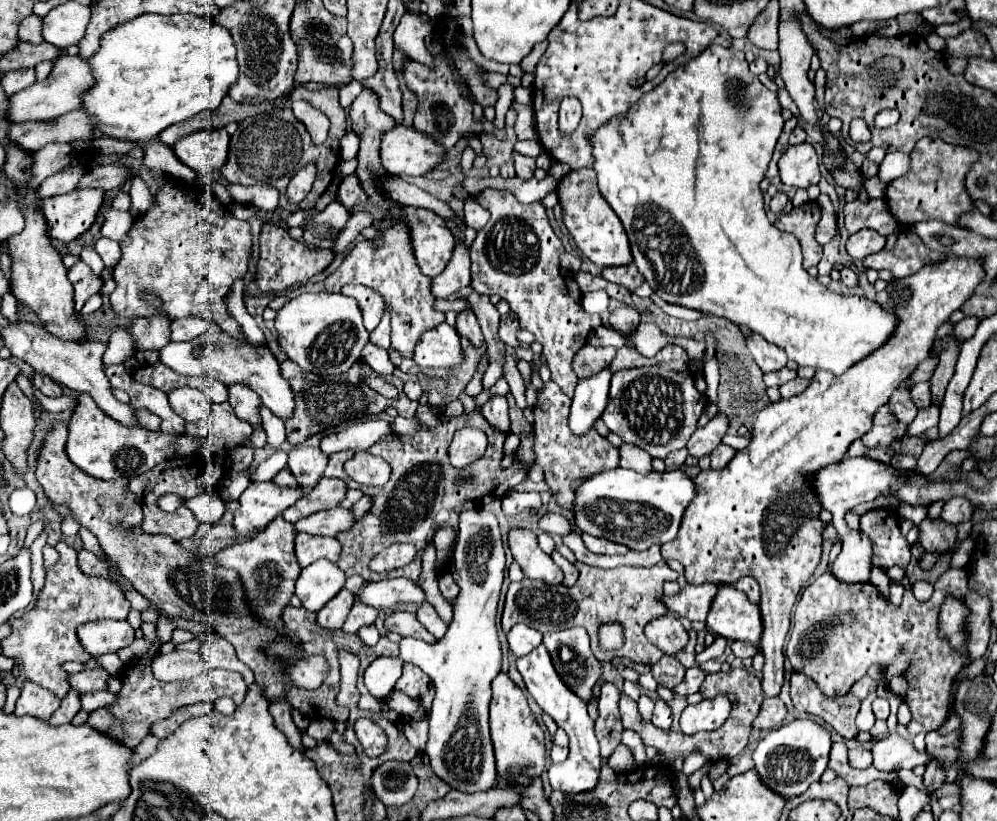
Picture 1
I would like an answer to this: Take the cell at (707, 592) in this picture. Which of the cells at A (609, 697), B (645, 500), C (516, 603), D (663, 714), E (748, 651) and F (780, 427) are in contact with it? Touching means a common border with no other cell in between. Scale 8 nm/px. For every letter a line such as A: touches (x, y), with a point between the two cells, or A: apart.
A: apart
B: apart
C: touches (662, 602)
D: apart
E: apart
F: touches (702, 583)

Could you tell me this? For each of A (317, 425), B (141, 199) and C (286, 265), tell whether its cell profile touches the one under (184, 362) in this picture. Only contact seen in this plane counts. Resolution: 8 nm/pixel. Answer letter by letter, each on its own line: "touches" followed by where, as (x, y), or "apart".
A: touches (292, 391)
B: apart
C: apart

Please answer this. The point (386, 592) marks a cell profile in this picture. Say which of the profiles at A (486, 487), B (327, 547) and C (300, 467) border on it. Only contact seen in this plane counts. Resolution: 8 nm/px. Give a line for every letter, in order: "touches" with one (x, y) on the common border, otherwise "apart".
A: touches (376, 581)
B: apart
C: apart

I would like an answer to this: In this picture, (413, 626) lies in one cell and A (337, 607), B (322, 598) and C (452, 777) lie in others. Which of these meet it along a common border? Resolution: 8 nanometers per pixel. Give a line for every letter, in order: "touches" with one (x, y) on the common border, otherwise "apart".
A: apart
B: apart
C: touches (421, 639)

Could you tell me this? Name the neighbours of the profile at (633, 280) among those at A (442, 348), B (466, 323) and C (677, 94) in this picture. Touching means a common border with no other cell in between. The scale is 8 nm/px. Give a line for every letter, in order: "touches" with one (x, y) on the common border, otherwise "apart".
A: apart
B: apart
C: touches (639, 271)

